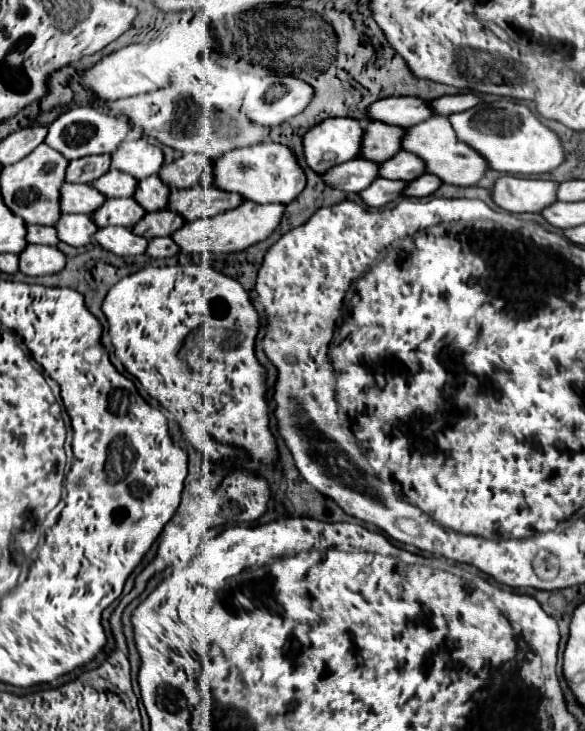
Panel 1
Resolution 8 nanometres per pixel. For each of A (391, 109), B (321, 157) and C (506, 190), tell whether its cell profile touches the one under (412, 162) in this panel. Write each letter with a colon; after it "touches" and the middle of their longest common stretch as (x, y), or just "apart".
A: apart
B: apart
C: apart

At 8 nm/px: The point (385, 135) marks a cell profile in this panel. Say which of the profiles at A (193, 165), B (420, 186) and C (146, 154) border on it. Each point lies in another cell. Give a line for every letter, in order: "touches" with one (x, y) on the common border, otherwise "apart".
A: apart
B: apart
C: apart

